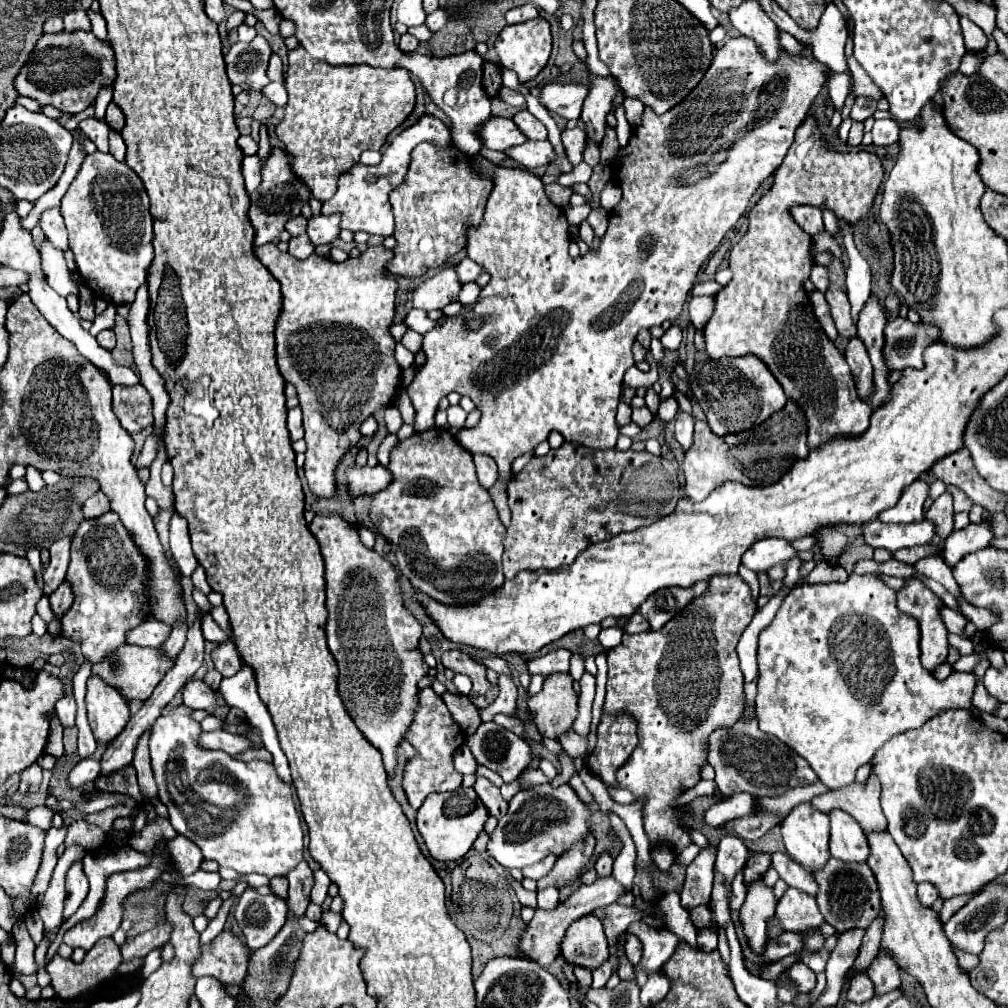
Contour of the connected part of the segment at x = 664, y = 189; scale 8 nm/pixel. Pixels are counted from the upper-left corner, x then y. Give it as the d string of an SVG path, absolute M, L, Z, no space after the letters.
M738 37L738 39L726 41L718 49L716 57L712 59L712 65L706 71L706 75L702 77L700 85L680 105L676 105L674 109L670 109L664 115L656 115L648 107L644 109L642 123L636 125L636 131L632 127L632 137L630 137L628 147L620 149L618 157L616 157L618 185L622 187L622 201L610 213L610 223L608 223L608 231L604 235L604 243L598 247L598 251L590 251L588 255L576 257L576 259L572 259L568 255L570 233L568 233L566 216L563 211L560 211L560 207L556 207L546 197L542 181L536 175L532 175L532 173L528 173L524 169L494 167L490 161L486 161L482 157L474 157L474 167L478 167L482 173L492 177L494 189L492 189L490 199L486 203L486 211L484 211L482 223L478 227L470 227L468 229L466 253L468 253L468 257L472 261L482 265L482 269L490 275L490 281L480 291L476 303L464 305L458 315L448 317L440 327L424 333L422 351L426 355L426 361L424 361L422 369L416 373L416 377L410 383L410 387L406 387L406 391L408 391L410 399L412 399L412 405L416 409L414 429L416 431L432 429L434 427L434 413L436 413L440 397L446 397L448 393L458 391L460 395L468 395L476 403L476 409L482 415L476 427L462 429L462 433L458 435L458 441L470 453L484 453L484 455L492 457L496 461L496 465L498 465L500 479L506 479L506 477L510 479L510 465L512 465L512 461L516 457L528 453L528 451L534 451L534 447L540 441L546 441L552 431L558 431L558 433L564 435L566 441L574 441L574 443L580 443L584 447L614 449L616 447L616 439L620 435L618 423L616 423L616 407L620 403L622 377L624 377L624 371L634 365L632 343L634 343L638 331L642 327L662 325L666 319L676 319L680 315L680 311L682 311L682 307L686 303L688 291L694 287L696 273L702 267L702 263L710 257L710 253L716 251L716 247L720 245L724 235L744 215L750 197L762 185L762 181L766 181L780 167L788 147L794 141L794 131L804 121L812 101L816 99L816 95L822 91L822 87L826 83L826 73L824 71L828 71L828 67L822 67L820 63L816 63L816 59L812 59L812 53L806 55L806 57L782 55L782 59L778 63L768 63L762 55L758 55L758 49L756 49L754 41L748 41L746 37Z

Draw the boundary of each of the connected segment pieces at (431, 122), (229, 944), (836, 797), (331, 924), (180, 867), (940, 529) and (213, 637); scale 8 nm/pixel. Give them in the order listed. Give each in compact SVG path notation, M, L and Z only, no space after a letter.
M422 115L414 125L406 127L400 135L394 137L394 141L384 149L382 161L378 165L356 163L350 171L340 175L336 195L322 203L322 213L324 215L340 213L342 215L340 227L348 229L348 231L366 231L366 233L374 233L374 235L382 235L382 237L392 235L394 217L392 217L392 207L388 203L388 195L406 177L406 171L410 165L410 151L418 143L424 143L424 141L434 141L440 147L450 145L452 139L450 139L450 131L448 131L446 123L432 115Z
M222 931L216 935L216 939L210 945L202 945L198 959L192 963L192 977L200 979L200 977L216 977L222 983L242 983L246 977L246 969L248 969L248 951L242 945L242 941L238 939L236 933L232 931Z
M870 773L870 777L864 783L856 783L854 781L848 787L840 787L840 791L830 791L830 793L814 797L812 803L816 807L820 807L820 811L824 811L824 813L828 813L830 809L846 811L866 831L884 831L886 829L886 819L884 819L884 813L882 813L882 807L880 807L880 779L876 779L874 773Z
M328 911L328 913L324 913L324 915L322 915L320 925L322 925L326 931L336 933L336 929L338 929L340 921L342 921L342 915L340 915L340 913L332 913L332 911Z
M176 835L168 841L168 855L172 855L172 867L176 867L182 877L196 873L204 859L200 855L200 849L188 837L182 835Z
M942 493L934 499L932 507L925 513L925 518L936 527L936 534L941 539L946 539L954 530L953 498L950 493Z
M206 613L204 615L204 621L202 621L202 631L204 631L204 637L206 637L206 641L212 641L212 643L226 643L226 641L230 641L230 635L228 633L224 633L216 623L214 623L214 619L212 619L212 615L210 613Z

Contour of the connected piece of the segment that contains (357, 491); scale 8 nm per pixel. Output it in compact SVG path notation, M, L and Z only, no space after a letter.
M350 465L346 469L346 483L348 483L348 493L352 497L362 497L362 495L372 495L376 491L382 491L390 483L390 471L382 465L376 467L358 467Z

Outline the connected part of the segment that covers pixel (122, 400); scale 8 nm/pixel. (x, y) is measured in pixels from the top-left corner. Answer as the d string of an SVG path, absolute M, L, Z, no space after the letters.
M140 383L134 387L114 385L112 397L114 397L114 403L112 403L114 413L128 433L138 433L153 425L152 399Z

